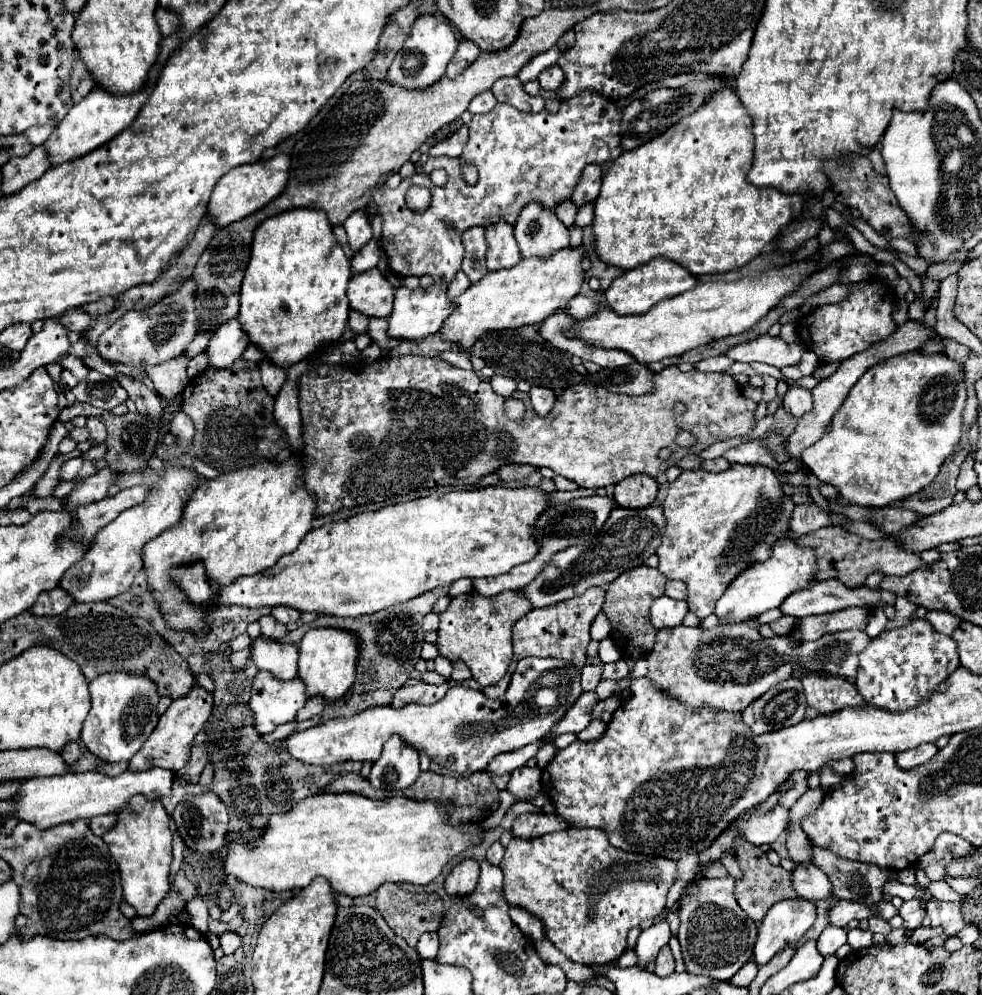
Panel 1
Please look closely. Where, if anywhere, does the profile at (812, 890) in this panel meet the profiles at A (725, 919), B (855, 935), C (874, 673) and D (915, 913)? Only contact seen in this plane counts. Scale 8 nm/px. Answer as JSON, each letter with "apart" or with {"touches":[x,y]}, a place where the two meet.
{"A":"apart","B":"apart","C":"apart","D":"apart"}

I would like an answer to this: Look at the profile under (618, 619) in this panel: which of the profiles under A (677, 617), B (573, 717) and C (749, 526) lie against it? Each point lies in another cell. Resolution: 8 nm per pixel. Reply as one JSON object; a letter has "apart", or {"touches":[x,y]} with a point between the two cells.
{"A":{"touches":[649,613]},"B":"apart","C":{"touches":[662,573]}}

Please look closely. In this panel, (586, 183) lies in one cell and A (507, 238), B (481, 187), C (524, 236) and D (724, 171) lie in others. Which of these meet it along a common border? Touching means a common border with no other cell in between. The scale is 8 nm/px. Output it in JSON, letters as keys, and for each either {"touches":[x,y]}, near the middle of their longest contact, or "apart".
{"A":"apart","B":{"touches":[581,177]},"C":"apart","D":{"touches":[600,183]}}

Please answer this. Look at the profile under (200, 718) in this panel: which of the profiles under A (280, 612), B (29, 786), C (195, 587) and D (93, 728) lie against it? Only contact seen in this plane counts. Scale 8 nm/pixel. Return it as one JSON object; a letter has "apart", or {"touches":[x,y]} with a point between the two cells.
{"A":"apart","B":{"touches":[153,767]},"C":"apart","D":{"touches":[146,738]}}

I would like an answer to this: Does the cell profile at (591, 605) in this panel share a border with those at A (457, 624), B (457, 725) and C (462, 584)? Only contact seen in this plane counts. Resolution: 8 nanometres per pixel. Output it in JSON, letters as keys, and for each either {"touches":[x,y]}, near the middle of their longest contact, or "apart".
{"A":{"touches":[512,648]},"B":{"touches":[516,666]},"C":"apart"}

